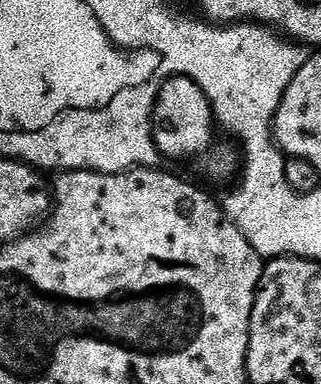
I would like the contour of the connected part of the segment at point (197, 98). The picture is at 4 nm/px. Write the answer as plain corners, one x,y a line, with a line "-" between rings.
174,76
161,83
151,106
151,137
166,159
201,154
213,142
215,119
209,97
189,78

